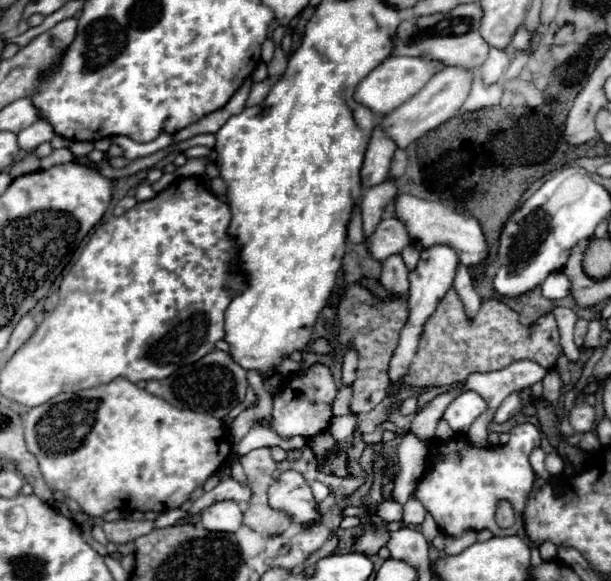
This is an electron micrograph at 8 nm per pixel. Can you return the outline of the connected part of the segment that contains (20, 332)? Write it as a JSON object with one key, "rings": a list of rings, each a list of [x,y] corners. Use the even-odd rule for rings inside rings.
{"rings":[[[26,314],[26,316],[18,322],[18,326],[14,328],[14,332],[12,332],[12,336],[10,336],[10,342],[8,342],[6,350],[4,350],[6,360],[12,358],[12,354],[34,334],[34,330],[36,330],[36,322],[34,322],[34,318],[32,318],[30,314]]]}

